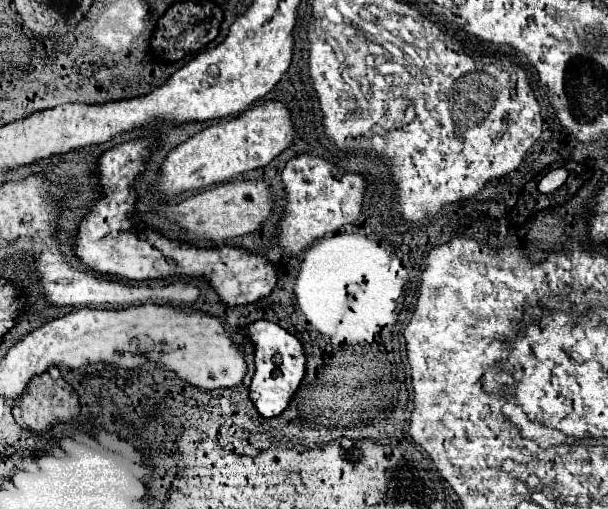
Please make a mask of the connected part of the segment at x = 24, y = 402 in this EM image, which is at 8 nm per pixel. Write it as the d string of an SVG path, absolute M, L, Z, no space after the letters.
M49 373L35 375L29 381L25 395L13 403L13 417L23 429L31 429L35 433L49 431L55 423L69 423L79 415L79 395L71 389L65 379L51 379Z

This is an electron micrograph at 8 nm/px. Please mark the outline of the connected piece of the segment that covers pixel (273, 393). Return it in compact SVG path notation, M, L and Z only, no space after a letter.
M255 321L245 325L243 333L255 347L255 375L249 385L249 399L263 417L277 417L287 409L293 393L305 375L305 353L299 339L283 327L269 321Z

